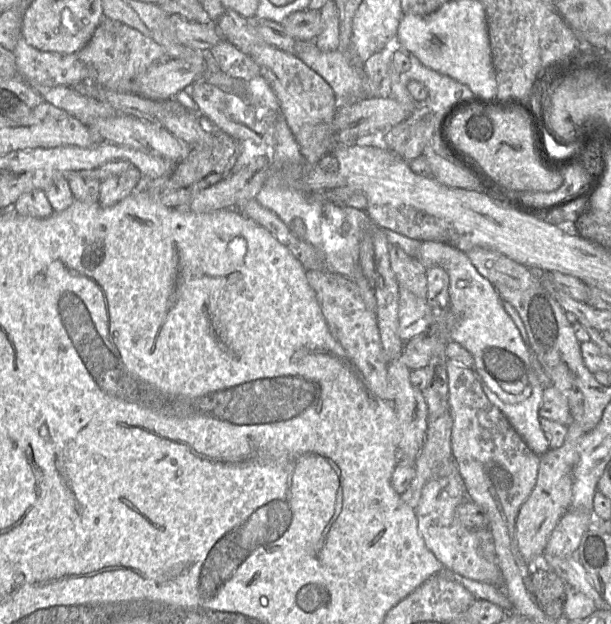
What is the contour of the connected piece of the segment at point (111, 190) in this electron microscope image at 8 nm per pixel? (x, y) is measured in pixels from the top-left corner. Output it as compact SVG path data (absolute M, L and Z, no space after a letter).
M135 167L101 181L99 197L100 206L102 208L108 208L116 205L134 192L135 187L141 184L141 182L142 175Z

